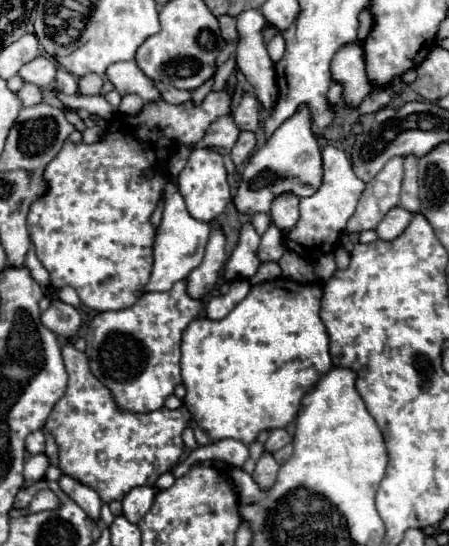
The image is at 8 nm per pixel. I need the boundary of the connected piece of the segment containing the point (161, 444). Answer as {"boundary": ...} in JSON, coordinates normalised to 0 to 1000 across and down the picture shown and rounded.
{"boundary":[[[149,626],[140,634],[136,648],[140,648],[145,678],[149,678],[149,689],[154,689],[149,718],[122,740],[105,777],[96,780],[96,788],[105,788],[122,802],[127,817],[131,817],[131,857],[136,857],[136,864],[163,872],[180,886],[203,890],[225,908],[225,916],[234,923],[243,923],[252,916],[269,919],[287,905],[287,897],[296,897],[301,890],[323,890],[323,886],[341,890],[350,883],[350,875],[363,864],[376,864],[399,846],[399,839],[408,832],[408,802],[403,802],[403,795],[430,773],[421,751],[412,744],[403,744],[394,751],[359,747],[359,751],[327,755],[327,758],[296,758],[296,755],[269,751],[256,740],[256,729],[252,729],[247,714],[234,703],[216,700],[216,692],[207,692],[189,645],[167,641]]]}

